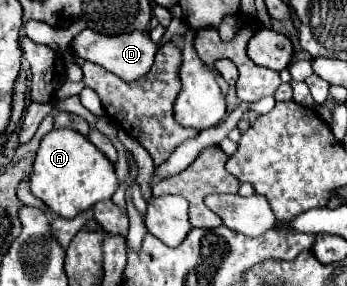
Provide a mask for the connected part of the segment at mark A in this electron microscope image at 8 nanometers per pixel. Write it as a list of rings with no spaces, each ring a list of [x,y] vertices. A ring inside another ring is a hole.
[[[63,128],[51,130],[43,136],[29,186],[33,196],[45,202],[51,212],[61,218],[75,218],[77,214],[89,210],[95,202],[111,198],[119,186],[119,180],[115,176],[115,166],[83,134]]]

